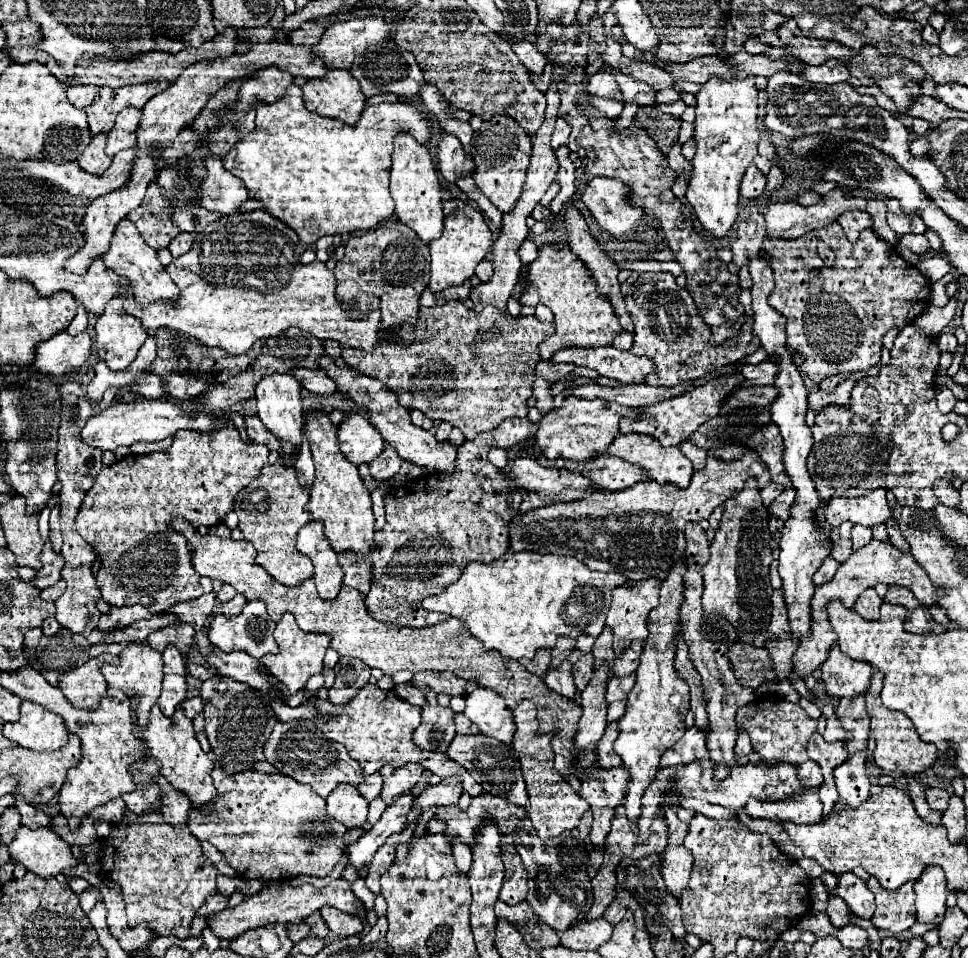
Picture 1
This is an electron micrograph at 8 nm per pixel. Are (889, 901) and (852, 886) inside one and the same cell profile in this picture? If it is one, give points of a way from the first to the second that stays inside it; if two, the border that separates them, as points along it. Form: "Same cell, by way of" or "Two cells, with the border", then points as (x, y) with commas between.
Two cells, with the border (866, 882), (867, 886), (869, 887), (869, 890), (874, 894), (876, 904), (875, 914), (873, 915), (871, 920)

